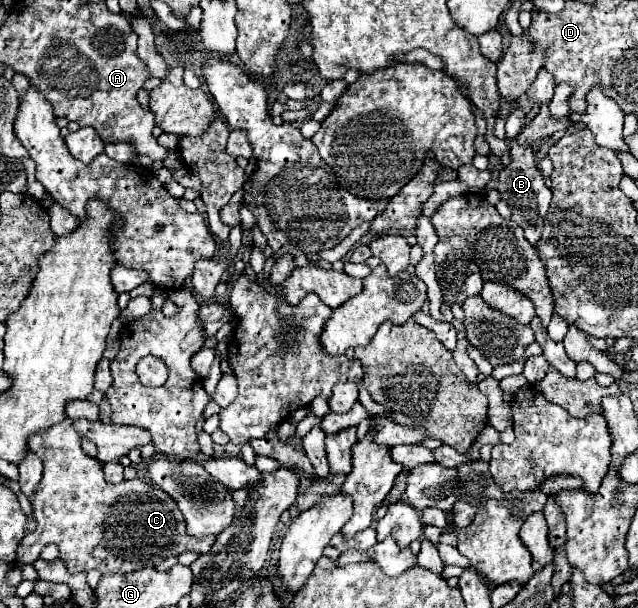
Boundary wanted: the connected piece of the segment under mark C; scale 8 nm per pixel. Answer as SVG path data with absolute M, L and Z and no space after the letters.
M72 419L56 423L50 431L38 431L38 435L30 435L30 451L34 451L44 461L44 475L34 491L34 499L30 499L34 509L34 519L38 521L38 529L26 535L18 545L18 563L34 563L42 551L42 547L56 543L60 549L60 559L66 563L70 573L98 569L100 573L128 573L140 567L154 567L170 555L180 555L184 551L210 553L216 537L188 537L184 519L176 503L164 491L134 481L122 481L118 485L110 485L104 481L102 463L98 459L88 457L80 447L80 435L72 427Z

